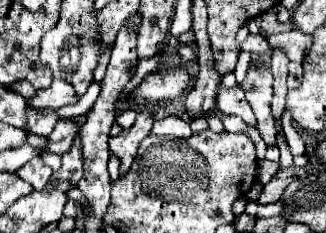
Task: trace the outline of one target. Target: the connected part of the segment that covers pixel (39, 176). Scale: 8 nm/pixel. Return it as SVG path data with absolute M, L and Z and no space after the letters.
M35 157L35 161L23 165L23 167L17 171L17 175L19 175L23 181L31 183L37 191L47 185L51 173L53 173L51 167L47 167L47 165L41 161L41 157Z

